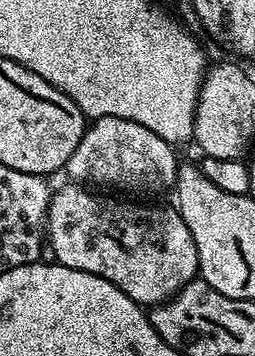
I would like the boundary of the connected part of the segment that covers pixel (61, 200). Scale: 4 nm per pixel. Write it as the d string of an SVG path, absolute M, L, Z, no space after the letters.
M84 185L56 187L48 206L46 224L46 243L51 258L63 267L78 269L82 273L94 273L122 289L145 309L151 309L158 303L166 303L180 292L192 279L197 278L200 270L198 249L190 229L182 221L179 211L168 207L147 207L144 203L119 203L116 199L107 199L107 194L93 193Z

